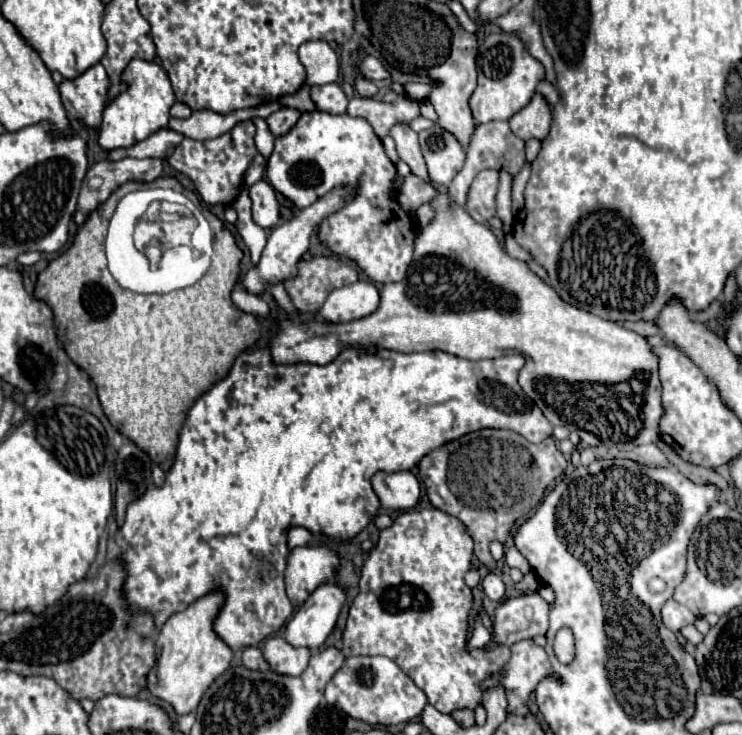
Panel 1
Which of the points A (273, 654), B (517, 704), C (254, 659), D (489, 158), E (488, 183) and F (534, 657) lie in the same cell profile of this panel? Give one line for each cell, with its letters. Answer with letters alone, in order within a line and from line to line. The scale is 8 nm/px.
A
B F
C
D
E

